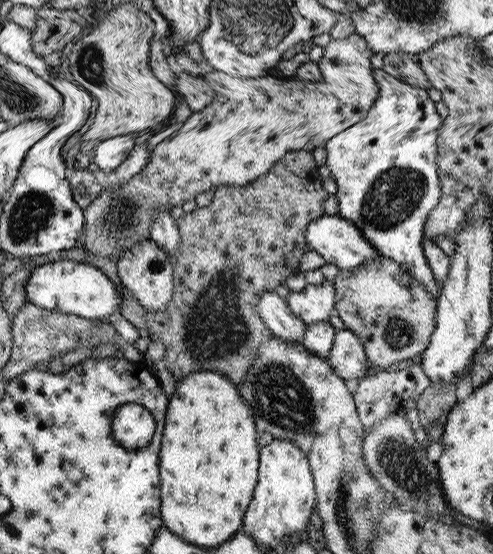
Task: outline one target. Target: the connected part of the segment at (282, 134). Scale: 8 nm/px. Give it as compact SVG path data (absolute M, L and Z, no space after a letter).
M354 33L347 38L331 39L323 48L323 56L317 62L321 71L319 82L299 79L297 76L275 80L267 74L265 77L243 79L215 70L208 72L203 77L215 92L213 100L205 108L194 112L179 130L156 145L153 159L141 174L129 180L123 188L105 188L101 196L85 209L87 226L85 236L79 240L79 247L119 264L123 251L152 238L159 209L171 210L174 206L183 206L185 201L193 200L198 194L219 185L245 186L265 175L290 151L312 152L315 148L326 148L331 138L363 120L371 105L377 101L379 88L372 76L369 61L372 54L365 38Z

